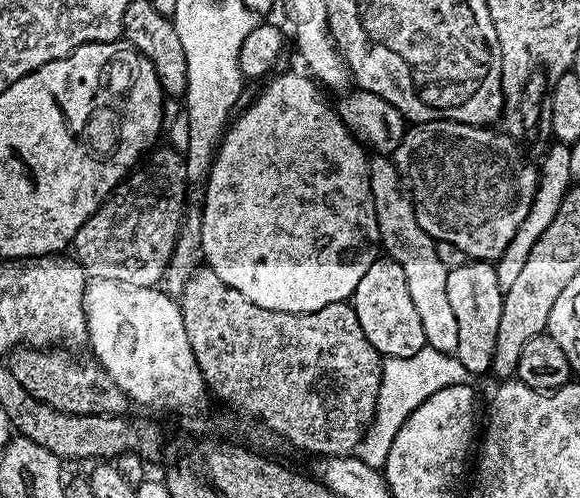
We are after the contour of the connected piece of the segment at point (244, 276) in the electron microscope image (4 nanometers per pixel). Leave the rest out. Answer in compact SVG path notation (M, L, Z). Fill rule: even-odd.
M304 72L301 73L285 73L282 77L275 78L245 110L242 108L232 118L231 124L225 129L221 142L215 150L213 166L203 186L203 231L201 234L205 252L204 264L213 269L215 275L219 275L223 283L227 283L227 287L235 287L239 295L251 299L251 303L259 303L259 307L267 307L271 311L287 311L288 313L310 313L319 311L319 307L327 307L327 303L349 301L355 287L359 287L359 279L363 279L367 267L371 267L373 260L379 256L381 240L375 219L375 203L371 199L370 158L365 157L366 146L358 141L349 132L348 127L341 122L336 108L325 102L324 95L326 94L319 88L318 82Z

